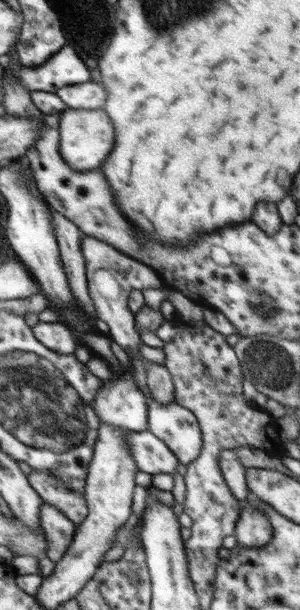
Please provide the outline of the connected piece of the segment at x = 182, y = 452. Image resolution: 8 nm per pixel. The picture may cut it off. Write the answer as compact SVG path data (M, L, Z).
M147 399L148 427L184 466L192 463L202 449L201 427L197 417L176 402L158 403Z

